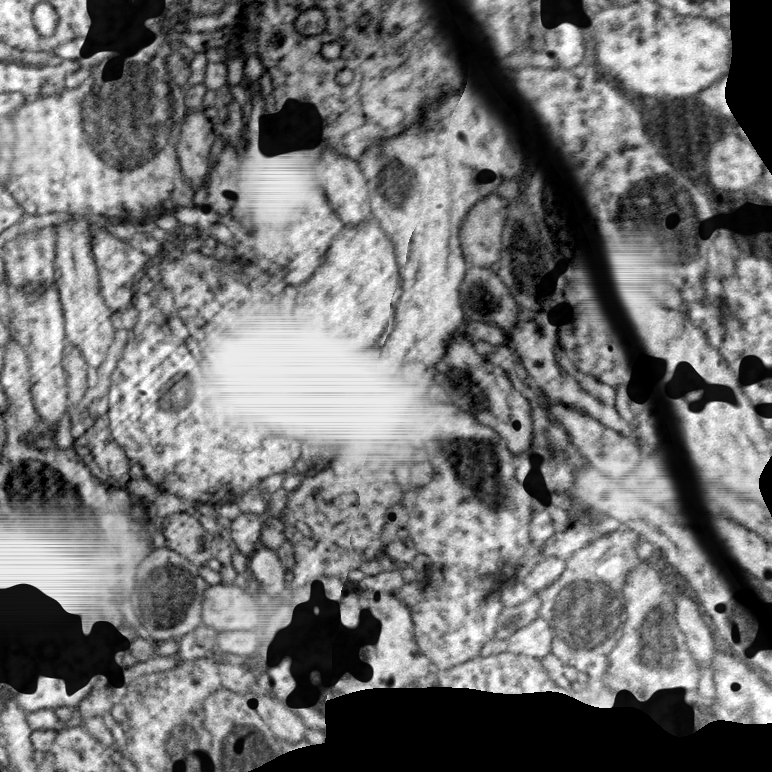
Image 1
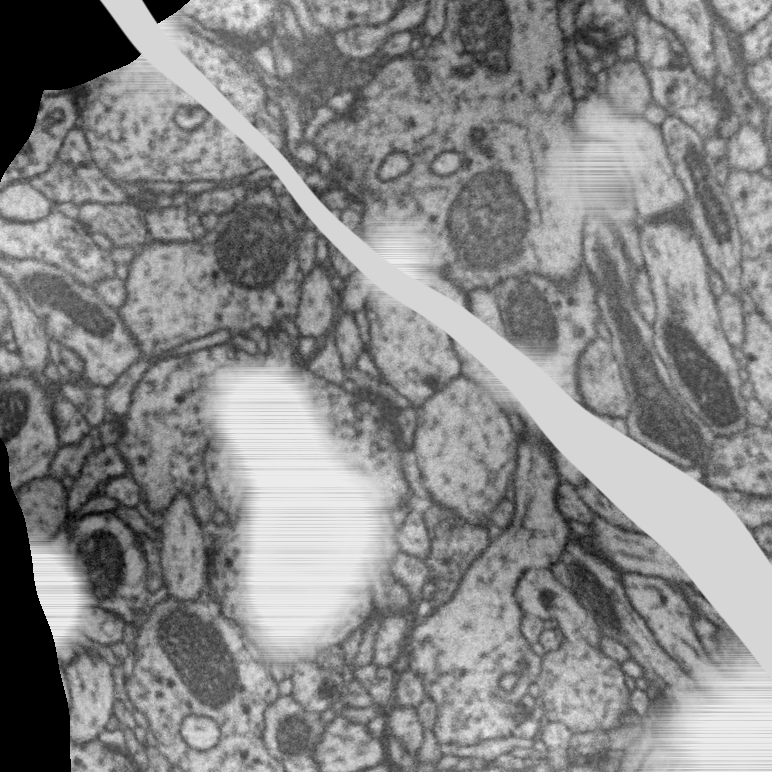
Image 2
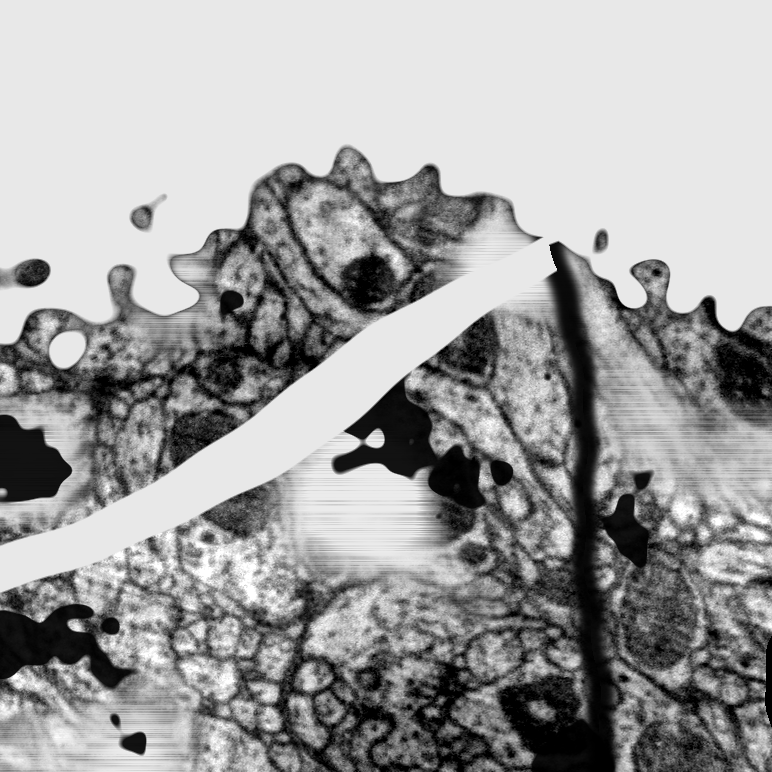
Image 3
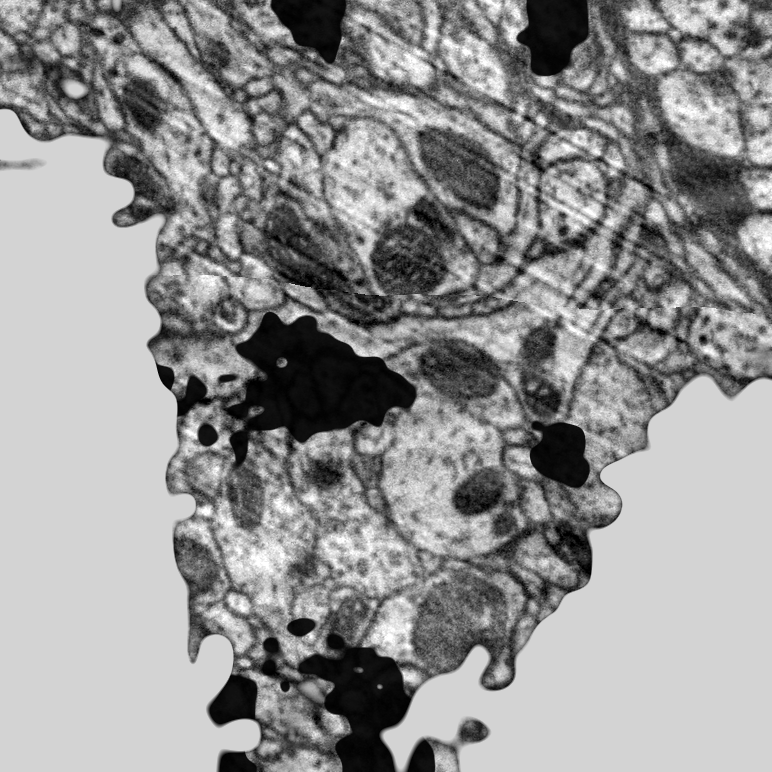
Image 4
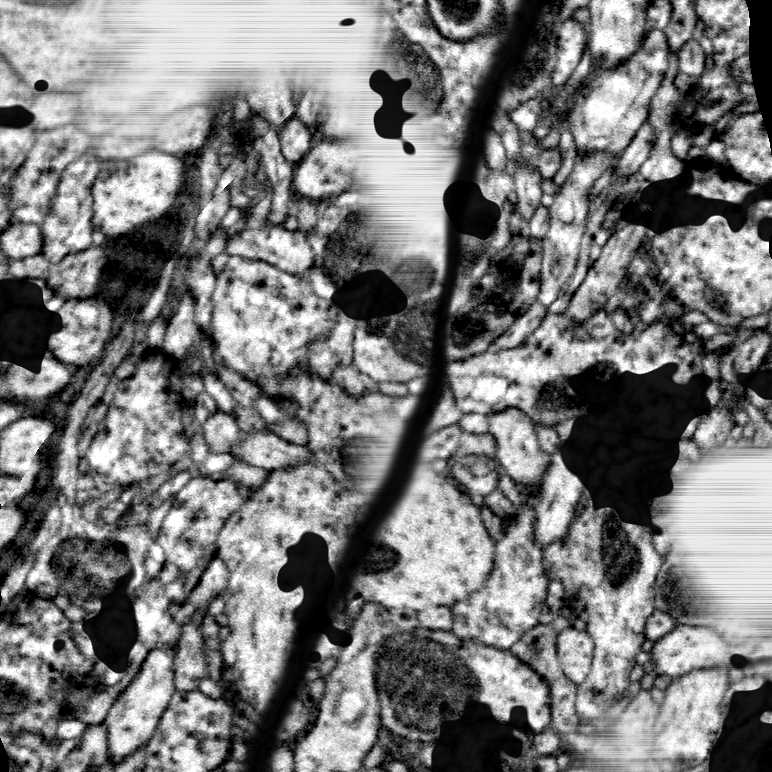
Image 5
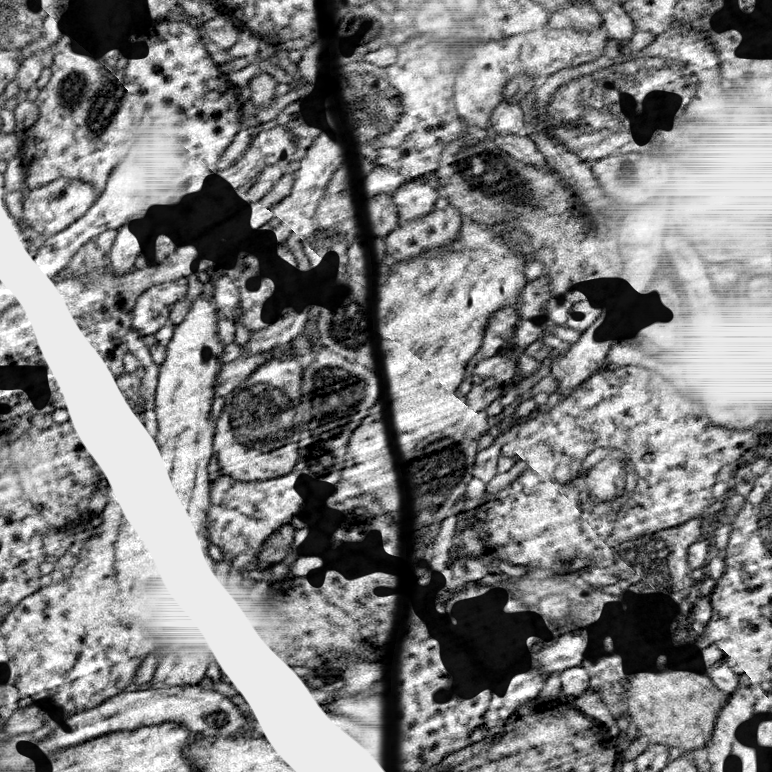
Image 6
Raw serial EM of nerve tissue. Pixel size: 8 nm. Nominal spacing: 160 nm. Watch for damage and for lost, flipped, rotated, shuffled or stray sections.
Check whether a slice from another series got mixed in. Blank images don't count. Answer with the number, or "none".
6

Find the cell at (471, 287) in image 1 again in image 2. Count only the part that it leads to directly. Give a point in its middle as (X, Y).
(612, 512)

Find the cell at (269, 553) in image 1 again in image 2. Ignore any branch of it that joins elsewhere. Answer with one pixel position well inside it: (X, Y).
(403, 724)

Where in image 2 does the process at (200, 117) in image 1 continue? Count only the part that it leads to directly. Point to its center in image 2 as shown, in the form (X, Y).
(317, 311)

